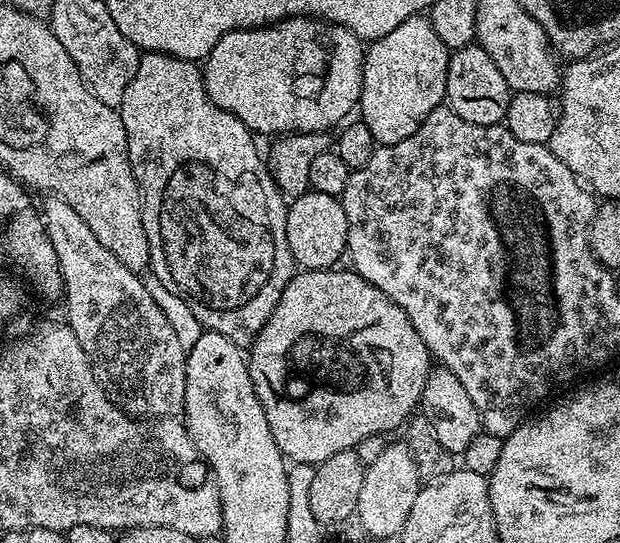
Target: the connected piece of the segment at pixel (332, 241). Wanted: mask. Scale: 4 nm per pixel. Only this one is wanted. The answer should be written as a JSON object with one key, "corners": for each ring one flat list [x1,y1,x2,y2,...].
{"corners":[[308,191,294,198,287,206,287,238,289,251,293,255,296,266,303,269,329,269,340,264,339,256,344,256,347,248,347,220,343,210,343,202,333,195,325,195]]}

